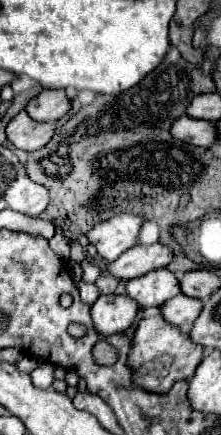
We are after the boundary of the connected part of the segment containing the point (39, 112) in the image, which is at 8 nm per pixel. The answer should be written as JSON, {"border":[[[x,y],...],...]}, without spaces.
{"border":[[[43,90],[27,104],[25,110],[37,122],[55,122],[71,110],[71,100],[65,90]]]}

